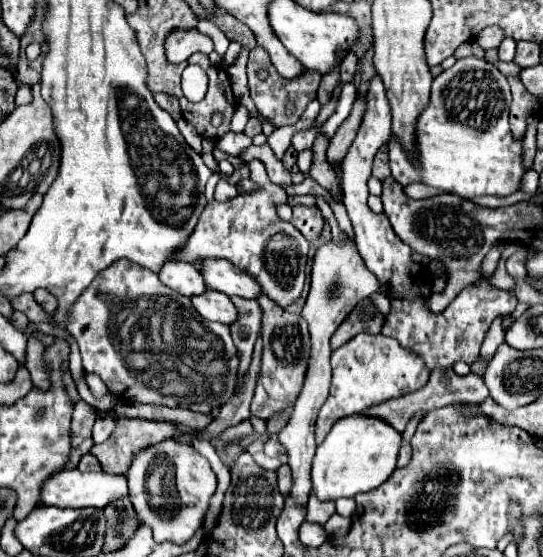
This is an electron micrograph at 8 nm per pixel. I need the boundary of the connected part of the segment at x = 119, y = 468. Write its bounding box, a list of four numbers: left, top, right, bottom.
[90,413,176,473]

